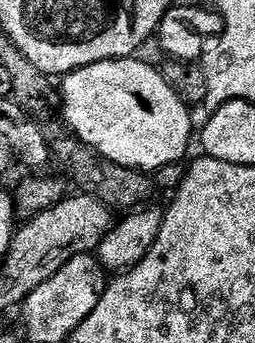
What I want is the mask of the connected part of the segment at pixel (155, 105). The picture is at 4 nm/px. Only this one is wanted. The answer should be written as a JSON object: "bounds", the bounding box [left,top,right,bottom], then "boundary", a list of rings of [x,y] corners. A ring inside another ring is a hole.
{"bounds":[60,56,195,175],"boundary":[[[136,56],[120,57],[118,61],[97,61],[73,73],[64,74],[65,87],[60,90],[63,102],[63,120],[72,133],[85,145],[97,152],[98,157],[111,159],[128,169],[140,169],[146,175],[156,174],[157,170],[186,160],[189,140],[194,140],[195,125],[189,114],[190,106],[167,83],[162,70],[152,69],[145,61],[137,61]]]}

